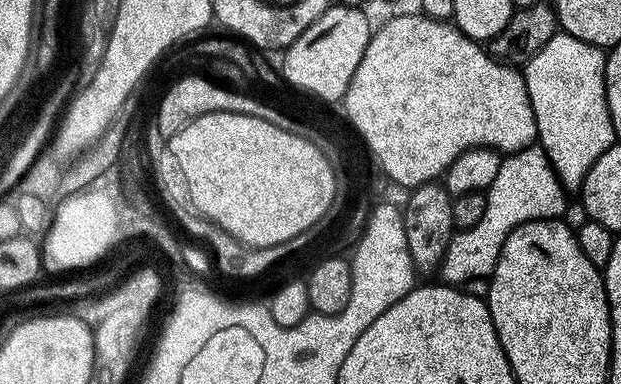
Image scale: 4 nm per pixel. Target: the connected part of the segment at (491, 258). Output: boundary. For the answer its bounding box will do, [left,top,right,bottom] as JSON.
[441,145,565,285]

